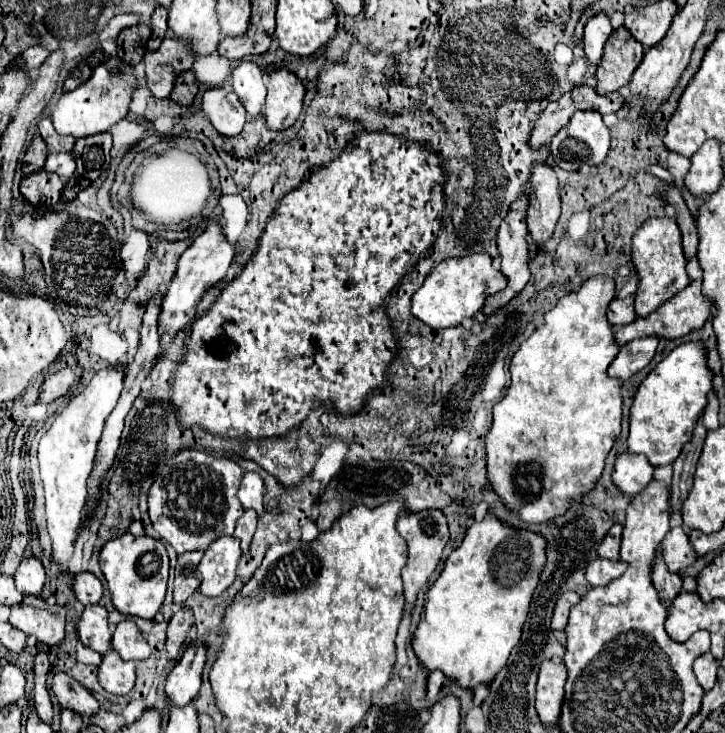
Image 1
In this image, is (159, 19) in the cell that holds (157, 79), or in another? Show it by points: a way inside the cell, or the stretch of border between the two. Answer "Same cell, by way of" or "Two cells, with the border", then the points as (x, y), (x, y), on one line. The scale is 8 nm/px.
Two cells, with the border (147, 51), (156, 51), (162, 45), (162, 42), (165, 40), (165, 37), (169, 35)

